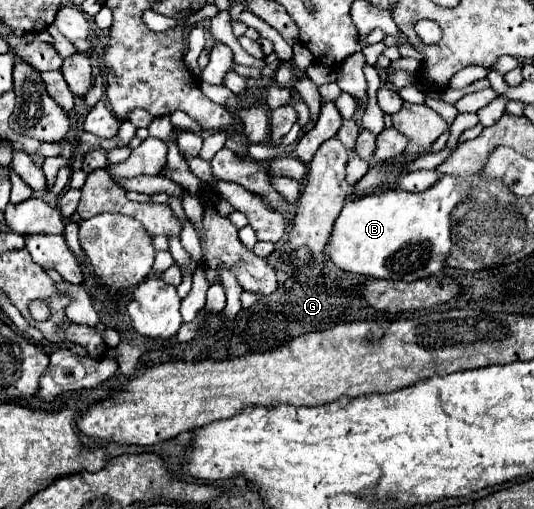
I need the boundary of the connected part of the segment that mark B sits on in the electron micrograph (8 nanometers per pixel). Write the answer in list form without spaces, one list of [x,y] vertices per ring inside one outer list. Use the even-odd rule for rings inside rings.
[[[445,175],[421,193],[403,189],[365,195],[345,203],[331,239],[329,259],[343,271],[375,279],[417,281],[437,275],[451,251],[451,213],[467,199],[473,183]]]

